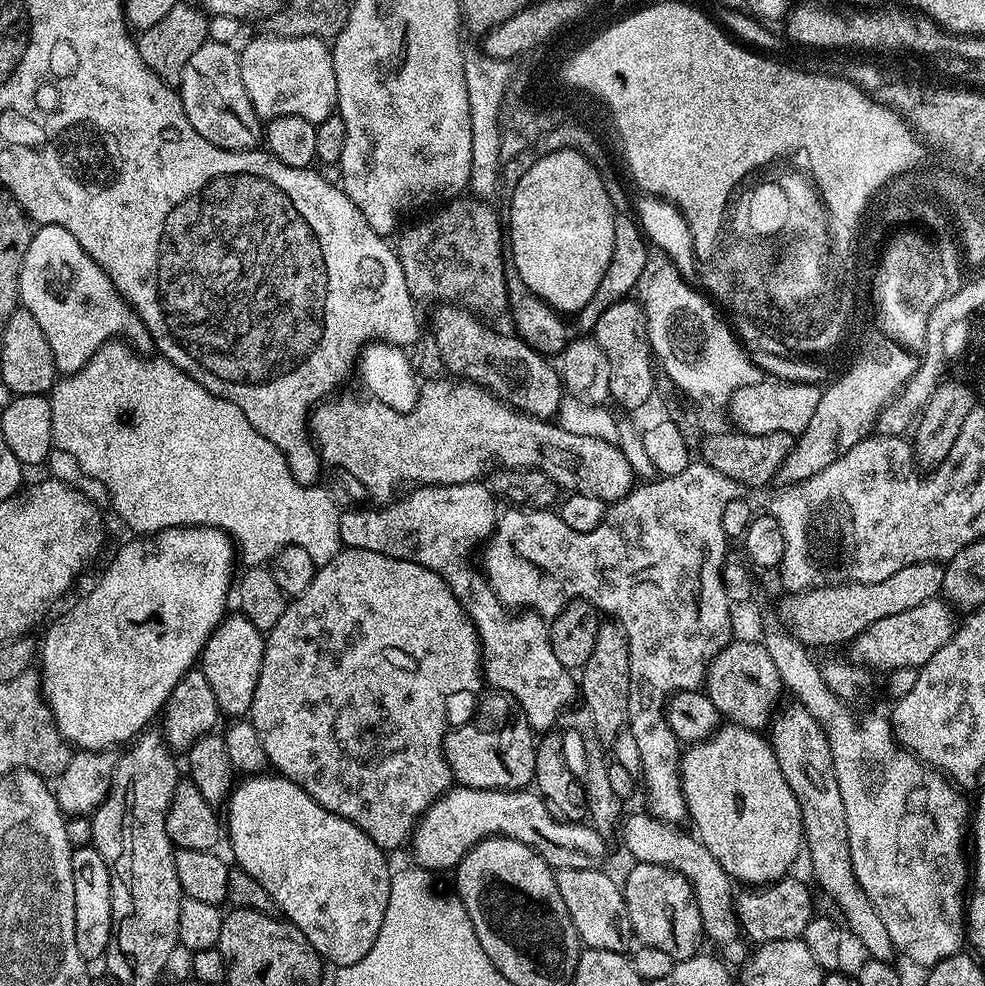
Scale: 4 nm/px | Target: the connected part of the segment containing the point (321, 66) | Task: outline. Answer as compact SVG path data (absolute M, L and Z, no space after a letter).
M263 35L250 41L240 52L242 82L261 121L297 116L317 125L333 115L337 111L338 82L331 47L317 36Z

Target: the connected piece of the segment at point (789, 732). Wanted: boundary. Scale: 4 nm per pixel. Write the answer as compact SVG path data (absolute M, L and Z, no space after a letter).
M795 702L786 704L770 721L770 743L774 758L778 758L778 766L786 778L786 786L790 786L790 790L794 790L794 798L798 798L804 827L806 860L808 856L817 882L836 899L836 904L844 915L842 920L847 931L852 931L853 938L868 951L867 955L873 960L891 961L894 949L890 934L886 931L886 922L882 922L878 910L874 910L870 898L866 898L852 869L846 806L842 806L842 794L838 791L838 778L834 774L834 758L830 754L828 736L824 733L824 727L810 714L810 710Z

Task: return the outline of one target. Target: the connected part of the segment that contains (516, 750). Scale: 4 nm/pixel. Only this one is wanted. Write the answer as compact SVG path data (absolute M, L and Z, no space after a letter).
M499 690L489 693L457 732L447 733L446 755L452 779L466 788L527 789L534 780L536 740L533 730L512 697Z

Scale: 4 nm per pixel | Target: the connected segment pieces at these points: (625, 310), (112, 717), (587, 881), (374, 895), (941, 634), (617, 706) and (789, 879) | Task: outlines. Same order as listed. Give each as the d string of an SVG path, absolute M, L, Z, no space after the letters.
M625 298L610 305L597 320L594 339L606 354L610 364L609 394L624 410L629 410L646 402L654 387L654 360L650 355L650 344L646 339L644 309L635 299Z
M164 528L161 532L153 532L151 534L140 534L132 540L129 544L124 544L116 552L116 557L108 564L108 569L100 576L100 581L97 582L96 588L92 588L72 609L69 610L65 616L60 616L52 625L48 628L48 633L44 636L44 641L39 641L38 644L38 676L42 681L42 695L47 703L49 712L52 713L52 719L56 725L56 729L60 731L61 736L64 737L65 741L69 745L75 746L80 750L108 750L113 746L111 744L120 744L123 745L125 742L131 741L133 738L140 735L141 732L145 731L149 727L148 719L152 715L159 713L164 707L164 703L170 698L170 694L174 690L175 686L178 685L178 682L181 678L191 671L194 668L194 665L199 661L200 654L203 652L206 642L210 638L210 634L216 627L220 625L220 621L224 619L226 615L226 609L224 607L228 604L228 587L233 587L234 578L232 582L232 556L234 560L234 541L227 532L221 532L218 528Z
M562 868L556 872L556 881L558 894L562 894L566 910L570 910L570 918L584 948L627 953L633 947L630 914L626 910L624 893L617 881L615 884L600 868Z
M252 774L241 779L244 781L241 784L239 781L231 789L226 801L226 807L228 807L226 840L232 843L232 856L236 859L235 863L243 872L250 874L250 878L254 878L254 882L258 882L258 886L262 886L262 890L266 890L266 894L276 903L277 909L282 913L283 919L298 926L298 930L302 930L302 934L306 934L310 946L314 946L321 961L328 963L329 960L330 963L336 964L335 966L340 968L350 966L362 959L370 950L370 946L374 946L374 938L378 938L378 930L382 930L382 918L386 918L386 902L390 898L390 886L394 872L393 869L388 869L388 860L384 857L387 856L385 849L378 847L361 828L354 826L354 822L350 822L346 818L326 810L318 802L314 802L314 798L310 798L310 794L306 794L306 790L302 790L293 780L279 774L268 775Z
M943 598L927 600L922 606L914 606L910 610L902 610L902 614L890 614L890 618L874 622L874 626L870 626L856 637L854 647L861 656L859 659L873 669L874 667L886 668L885 670L900 667L919 669L926 662L930 662L930 658L934 658L934 654L938 654L938 650L942 650L946 642L950 642L953 632L958 627L958 620L952 615L954 609L947 600Z
M601 623L598 638L594 642L594 652L584 663L578 676L578 692L584 695L586 715L594 718L596 733L604 742L616 739L619 732L625 731L628 722L628 703L630 702L630 658L628 657L628 639L619 624Z
M789 874L783 880L775 880L773 884L767 886L752 886L744 893L737 895L734 900L734 911L736 913L736 923L739 924L741 933L745 941L753 945L769 944L779 940L801 939L806 930L806 926L814 917L812 910L812 892L800 880L795 880L795 875Z

